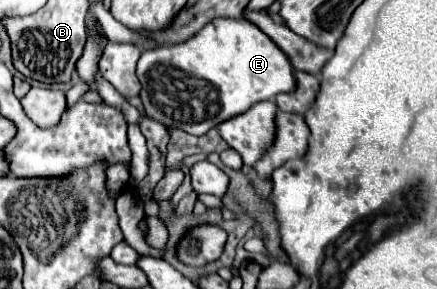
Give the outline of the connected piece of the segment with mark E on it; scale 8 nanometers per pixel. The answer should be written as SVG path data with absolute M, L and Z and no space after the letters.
M217 18L209 22L187 42L145 50L139 58L139 80L143 82L139 98L143 100L145 114L165 126L179 128L195 136L207 134L227 118L247 112L257 102L275 100L277 94L297 90L291 58L279 46L275 46L275 42L267 38L267 34L263 34L253 22L233 18Z

